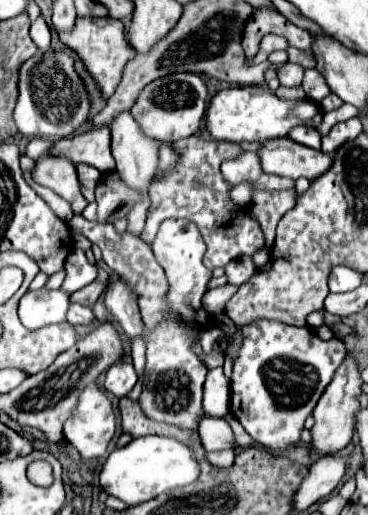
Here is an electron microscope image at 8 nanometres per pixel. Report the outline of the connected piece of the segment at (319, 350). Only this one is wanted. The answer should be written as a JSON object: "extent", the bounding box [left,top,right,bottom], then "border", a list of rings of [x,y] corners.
{"extent":[230,320,346,454],"border":[[[258,320],[254,324],[248,324],[242,328],[242,334],[244,334],[244,344],[232,370],[230,410],[258,444],[262,444],[268,450],[276,450],[278,454],[284,454],[286,448],[300,442],[304,420],[312,414],[318,398],[332,380],[332,374],[344,360],[346,346],[338,338],[320,340],[320,336],[308,326],[296,328],[274,320]]]}

